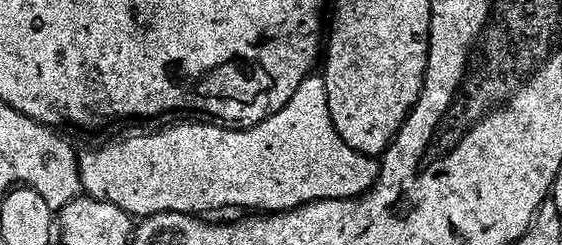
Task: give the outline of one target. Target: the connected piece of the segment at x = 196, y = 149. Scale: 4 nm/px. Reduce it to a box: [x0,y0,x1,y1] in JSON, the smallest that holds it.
[78,74,381,218]

